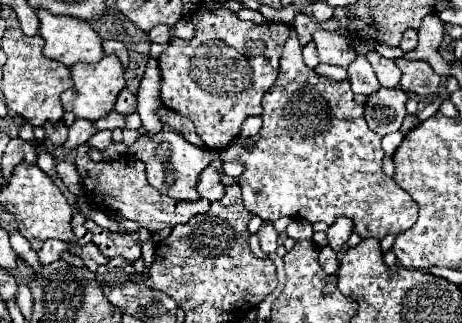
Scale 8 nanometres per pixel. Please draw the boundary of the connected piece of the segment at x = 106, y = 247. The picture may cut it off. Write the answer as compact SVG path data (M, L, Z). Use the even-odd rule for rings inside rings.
M87 220L85 226L93 232L93 242L107 258L123 256L127 262L135 262L141 258L141 242L129 232L111 232L107 228L97 226L93 220Z

